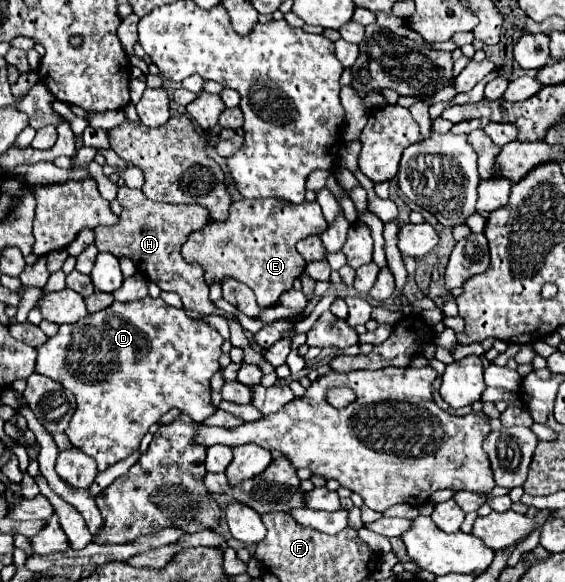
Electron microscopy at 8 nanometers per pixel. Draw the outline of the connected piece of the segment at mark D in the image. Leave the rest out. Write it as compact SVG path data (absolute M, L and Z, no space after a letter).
M145 296L135 302L113 302L103 312L89 314L75 324L59 326L59 332L37 348L37 372L63 384L75 394L77 410L65 434L75 448L83 450L97 462L99 470L107 470L131 456L139 448L149 426L171 408L179 408L199 424L217 412L211 404L209 382L221 368L221 344L221 334L207 322L191 320L185 310L171 308L161 298Z

